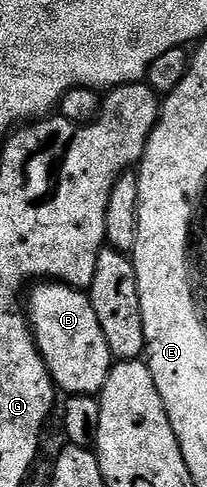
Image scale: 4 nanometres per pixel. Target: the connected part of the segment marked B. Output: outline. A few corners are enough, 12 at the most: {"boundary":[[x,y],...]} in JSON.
{"boundary":[[52,281],[25,313],[64,395],[99,395],[113,359],[90,297]]}

